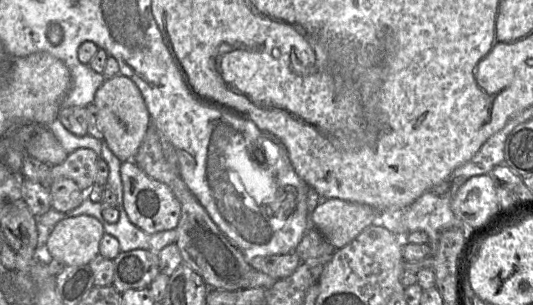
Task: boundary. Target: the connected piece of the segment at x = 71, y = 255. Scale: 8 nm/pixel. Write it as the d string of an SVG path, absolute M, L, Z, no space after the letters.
M66 216L49 233L44 254L66 266L87 265L99 254L104 233L102 224L93 216Z

